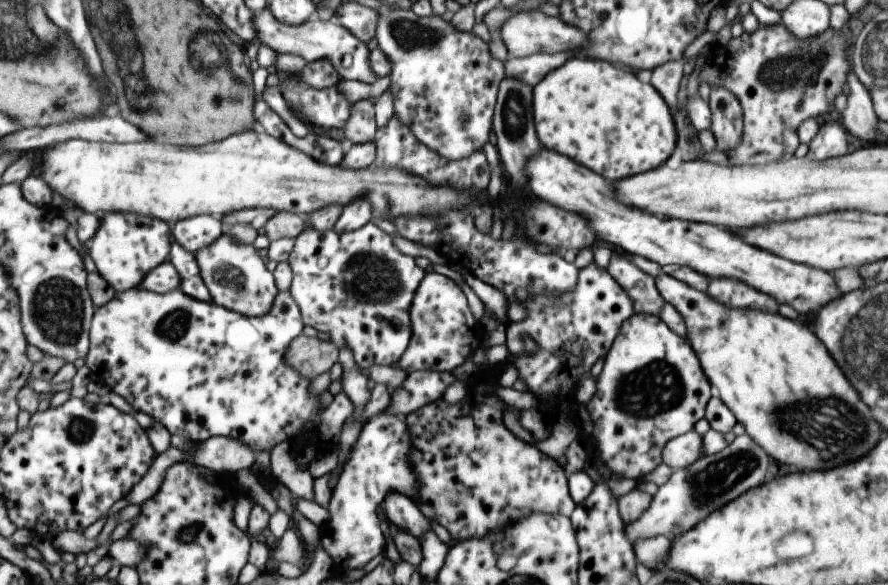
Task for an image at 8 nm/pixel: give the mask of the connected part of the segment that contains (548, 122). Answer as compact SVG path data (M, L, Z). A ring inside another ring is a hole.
M572 56L532 87L532 120L543 149L571 158L607 180L657 168L675 146L673 118L661 96L619 64Z

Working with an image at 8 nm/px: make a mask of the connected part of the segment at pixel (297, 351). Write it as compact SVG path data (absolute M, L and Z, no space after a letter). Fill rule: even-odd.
M300 335L289 344L284 358L301 377L312 380L338 360L338 347L330 340Z

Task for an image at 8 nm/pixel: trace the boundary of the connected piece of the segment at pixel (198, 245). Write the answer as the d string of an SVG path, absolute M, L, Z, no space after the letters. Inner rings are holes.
M209 214L194 215L173 223L170 233L177 244L189 253L195 253L216 241L224 231L219 217Z

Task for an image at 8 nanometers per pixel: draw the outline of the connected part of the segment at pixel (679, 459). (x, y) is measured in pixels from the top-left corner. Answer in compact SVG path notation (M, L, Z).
M694 431L677 436L663 446L660 453L661 461L672 471L683 469L703 456L700 445L701 437Z

